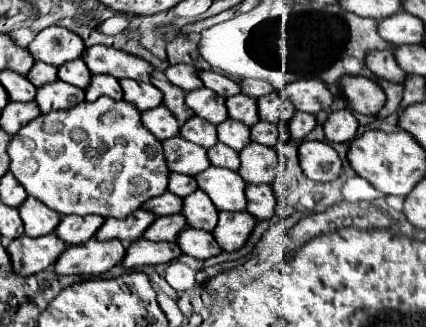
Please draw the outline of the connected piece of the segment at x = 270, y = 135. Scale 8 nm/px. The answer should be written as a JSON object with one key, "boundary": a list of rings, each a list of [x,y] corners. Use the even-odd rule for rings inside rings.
{"boundary":[[[257,122],[251,128],[251,140],[265,144],[269,148],[275,148],[279,144],[279,126],[277,124],[269,124],[269,122]]]}

